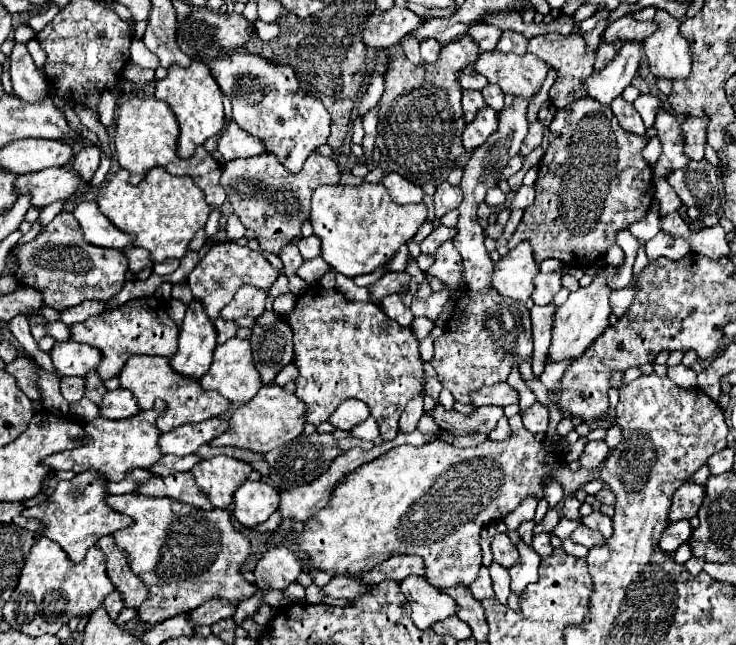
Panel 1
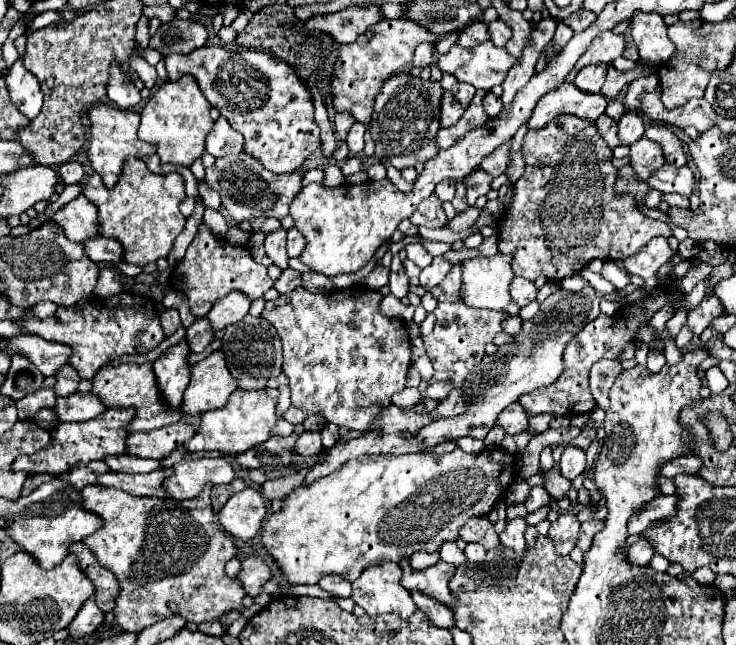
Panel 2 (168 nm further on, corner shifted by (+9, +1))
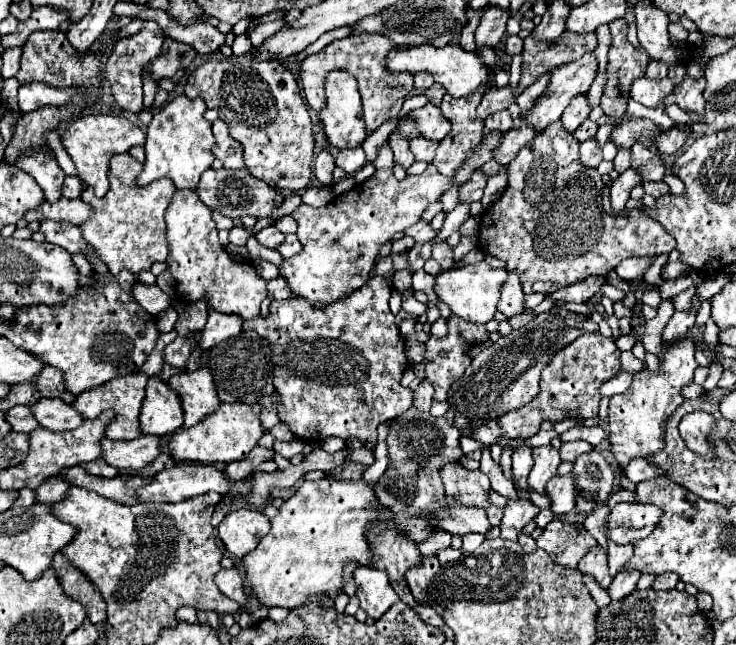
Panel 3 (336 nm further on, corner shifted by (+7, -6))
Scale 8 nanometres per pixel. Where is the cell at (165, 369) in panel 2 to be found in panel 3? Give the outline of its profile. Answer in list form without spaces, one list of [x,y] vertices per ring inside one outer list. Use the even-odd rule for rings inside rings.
[[[158,375],[150,377],[142,405],[140,427],[148,435],[172,435],[182,427],[184,409],[180,395]]]

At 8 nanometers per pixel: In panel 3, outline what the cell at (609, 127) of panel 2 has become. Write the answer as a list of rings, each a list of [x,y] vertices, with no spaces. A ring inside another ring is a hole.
[[[592,137],[588,141],[584,141],[580,145],[580,161],[584,161],[584,165],[592,165],[592,167],[598,167],[600,161],[602,161],[602,151],[600,151],[600,145],[598,145],[598,139]]]

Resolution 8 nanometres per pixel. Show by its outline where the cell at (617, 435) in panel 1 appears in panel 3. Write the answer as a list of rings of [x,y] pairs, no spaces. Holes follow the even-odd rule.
[[[570,441],[570,443],[562,443],[560,457],[562,457],[562,461],[576,461],[580,455],[590,453],[592,449],[594,449],[594,445],[586,443],[586,441]]]

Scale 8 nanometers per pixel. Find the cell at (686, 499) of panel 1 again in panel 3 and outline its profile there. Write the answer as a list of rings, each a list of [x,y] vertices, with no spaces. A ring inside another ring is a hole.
[[[618,503],[608,517],[608,539],[628,545],[652,533],[662,517],[662,509],[644,503]]]

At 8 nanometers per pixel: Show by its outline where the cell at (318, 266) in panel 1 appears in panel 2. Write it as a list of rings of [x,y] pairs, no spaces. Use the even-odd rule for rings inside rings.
[[[286,268],[282,274],[280,274],[280,278],[276,280],[276,284],[274,284],[274,288],[280,292],[280,294],[288,294],[288,292],[292,292],[294,288],[298,288],[300,286],[300,272],[296,272],[296,270],[292,270],[292,268]]]

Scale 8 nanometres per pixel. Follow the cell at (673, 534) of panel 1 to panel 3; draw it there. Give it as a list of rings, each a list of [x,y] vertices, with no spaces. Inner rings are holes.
[[[630,569],[630,571],[620,571],[612,583],[610,583],[610,589],[608,589],[608,595],[612,599],[620,599],[620,597],[626,597],[628,593],[632,593],[636,589],[636,583],[640,579],[640,571],[638,569]]]

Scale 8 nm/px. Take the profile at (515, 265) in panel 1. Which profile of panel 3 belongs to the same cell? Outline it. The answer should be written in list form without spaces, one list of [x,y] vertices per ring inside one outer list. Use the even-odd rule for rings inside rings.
[[[480,261],[474,265],[450,269],[448,273],[440,273],[436,277],[434,293],[452,309],[454,315],[458,315],[466,321],[474,321],[474,323],[488,323],[494,319],[494,315],[498,311],[496,305],[498,305],[500,291],[502,291],[502,285],[506,283],[506,279],[508,279],[508,271],[504,267],[494,269],[486,261]]]

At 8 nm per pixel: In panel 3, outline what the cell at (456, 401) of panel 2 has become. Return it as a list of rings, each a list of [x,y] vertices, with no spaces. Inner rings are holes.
[[[408,409],[406,413],[402,413],[400,417],[396,417],[390,435],[388,435],[388,451],[390,451],[390,465],[386,469],[386,473],[380,477],[380,485],[376,487],[376,495],[380,497],[380,501],[384,501],[384,505],[388,505],[390,509],[408,513],[408,515],[426,514],[431,517],[434,524],[452,535],[468,535],[468,533],[482,533],[486,535],[490,531],[490,521],[486,517],[486,513],[478,507],[466,507],[460,505],[458,501],[454,501],[452,497],[446,497],[445,493],[440,493],[442,489],[442,481],[440,481],[440,467],[444,467],[448,461],[458,461],[464,453],[458,445],[458,433],[454,431],[454,411],[450,409],[446,415],[442,417],[432,417],[430,413],[420,413],[418,409]]]

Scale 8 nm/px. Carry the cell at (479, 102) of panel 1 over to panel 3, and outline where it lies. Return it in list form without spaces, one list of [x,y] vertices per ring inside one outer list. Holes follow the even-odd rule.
[[[428,103],[422,109],[412,111],[412,117],[418,121],[420,133],[426,139],[442,141],[452,131],[452,125],[448,125],[448,119],[440,113],[440,107],[434,103]]]

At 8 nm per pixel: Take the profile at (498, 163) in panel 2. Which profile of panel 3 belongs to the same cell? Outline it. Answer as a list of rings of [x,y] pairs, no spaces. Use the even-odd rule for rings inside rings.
[[[480,169],[472,175],[472,181],[460,185],[460,201],[480,201],[482,199],[482,193],[486,189],[486,183],[488,183],[488,175],[482,173]]]

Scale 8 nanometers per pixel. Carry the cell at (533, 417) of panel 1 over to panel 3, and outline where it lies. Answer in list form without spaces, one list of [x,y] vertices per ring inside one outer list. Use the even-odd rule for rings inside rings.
[[[490,421],[490,423],[486,423],[484,427],[480,427],[480,429],[476,431],[476,439],[478,439],[480,443],[484,443],[484,445],[494,445],[494,443],[498,443],[500,439],[504,439],[504,435],[502,435],[500,425],[498,425],[496,421]]]

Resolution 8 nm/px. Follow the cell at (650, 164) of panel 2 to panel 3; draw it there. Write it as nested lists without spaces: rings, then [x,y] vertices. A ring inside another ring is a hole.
[[[626,169],[624,173],[620,173],[614,183],[612,183],[612,191],[610,191],[610,199],[612,199],[612,209],[620,211],[626,207],[626,201],[630,199],[630,191],[642,183],[640,177],[640,169]]]

